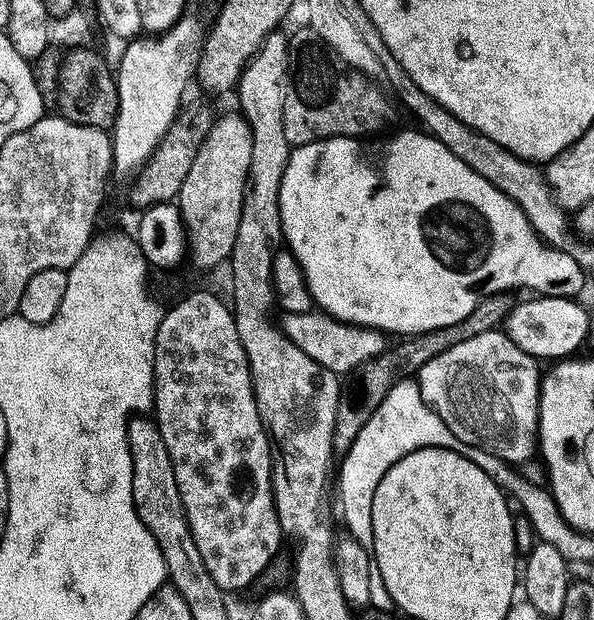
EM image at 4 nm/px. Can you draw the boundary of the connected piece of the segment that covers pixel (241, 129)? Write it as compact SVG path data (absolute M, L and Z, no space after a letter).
M235 114L215 119L202 143L196 163L188 174L188 182L180 190L176 205L182 212L182 220L188 233L188 252L194 264L210 272L227 263L236 246L236 234L240 230L242 207L246 197L246 182L252 166L254 139L245 116Z

